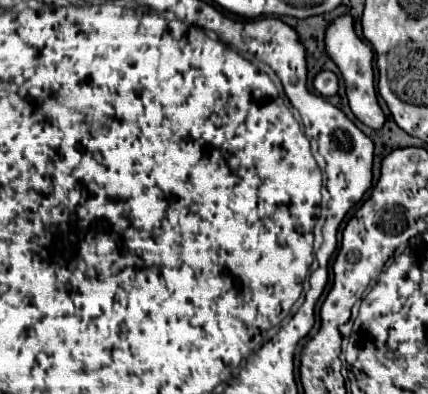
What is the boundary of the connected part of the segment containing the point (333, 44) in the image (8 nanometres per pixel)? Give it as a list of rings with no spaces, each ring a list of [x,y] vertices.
[[[338,16],[328,22],[326,34],[324,34],[324,44],[326,44],[326,54],[334,60],[338,70],[342,72],[344,78],[344,88],[348,96],[348,104],[352,114],[366,124],[372,130],[380,130],[384,126],[384,112],[378,106],[376,90],[374,90],[374,74],[372,74],[372,50],[370,46],[354,32],[354,18],[352,16]]]

